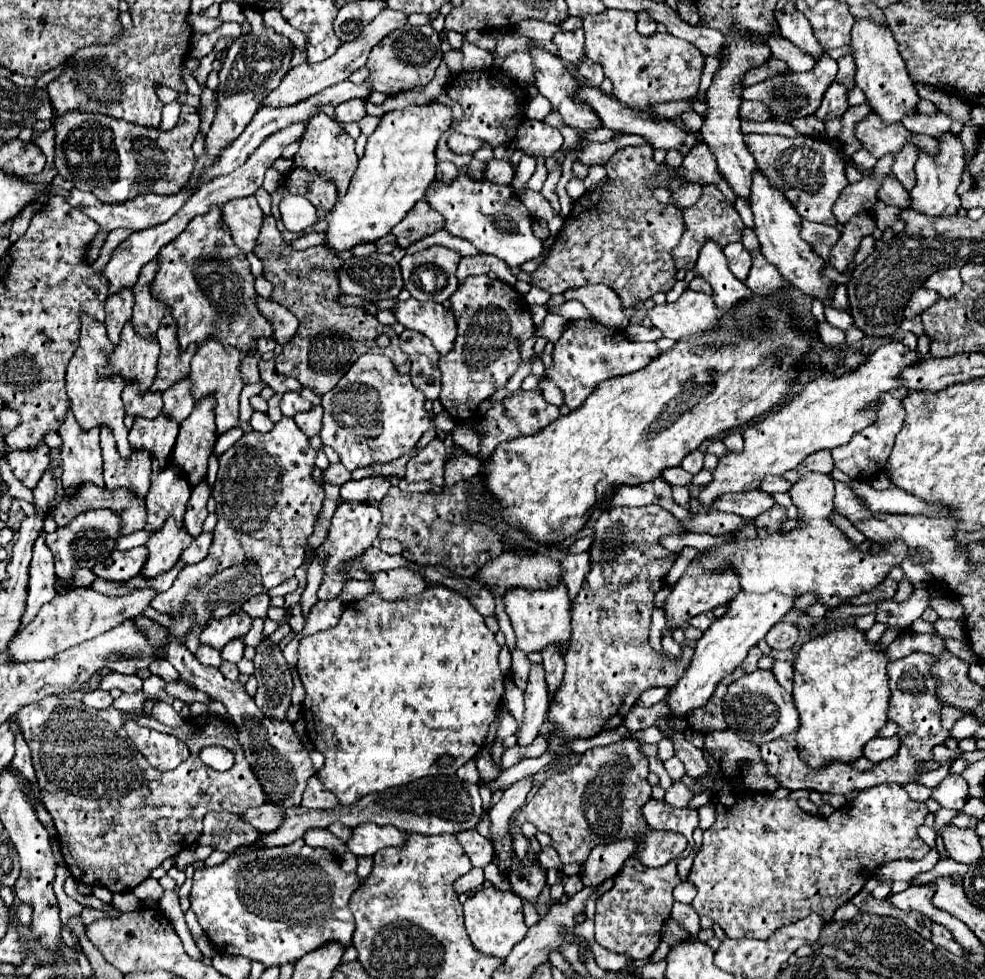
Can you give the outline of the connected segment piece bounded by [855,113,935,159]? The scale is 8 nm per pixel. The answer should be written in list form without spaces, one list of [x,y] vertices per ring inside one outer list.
[[[869,113],[865,119],[855,123],[855,137],[877,159],[885,153],[899,153],[907,141],[915,143],[921,151],[935,151],[933,137],[911,133],[903,127],[903,123],[885,125],[877,113]]]

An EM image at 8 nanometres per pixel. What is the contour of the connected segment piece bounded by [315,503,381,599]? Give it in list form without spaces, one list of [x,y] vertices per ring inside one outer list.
[[[341,503],[337,507],[333,521],[331,521],[329,535],[327,535],[325,543],[315,551],[315,555],[323,557],[325,563],[327,563],[323,583],[317,591],[319,599],[335,599],[341,593],[343,583],[345,583],[345,577],[339,575],[343,561],[347,561],[355,555],[361,555],[367,547],[371,547],[373,539],[379,535],[379,529],[381,529],[381,511],[377,507],[367,505],[367,503]]]

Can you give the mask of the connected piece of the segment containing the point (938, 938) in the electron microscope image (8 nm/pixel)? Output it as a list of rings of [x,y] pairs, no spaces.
[[[931,923],[931,941],[935,945],[945,947],[947,951],[951,951],[957,957],[965,957],[965,951],[961,951],[961,947],[953,941],[953,935],[943,925],[939,925],[939,923]]]

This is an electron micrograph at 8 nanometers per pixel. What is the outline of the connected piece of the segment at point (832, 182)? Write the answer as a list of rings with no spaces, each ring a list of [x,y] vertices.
[[[747,135],[745,143],[771,185],[787,195],[787,199],[795,205],[803,219],[815,223],[835,223],[831,209],[835,205],[835,199],[847,185],[845,161],[839,157],[839,151],[835,147],[831,147],[827,141],[805,135]]]

